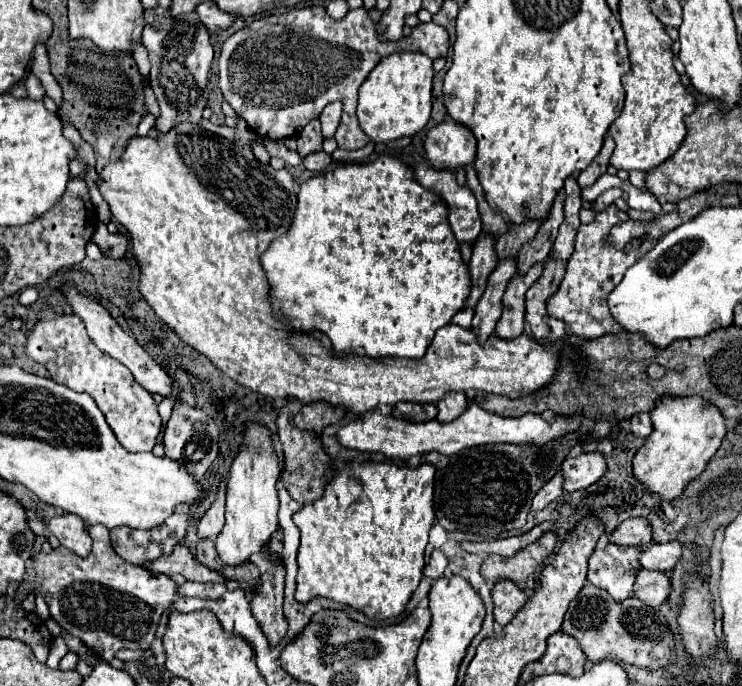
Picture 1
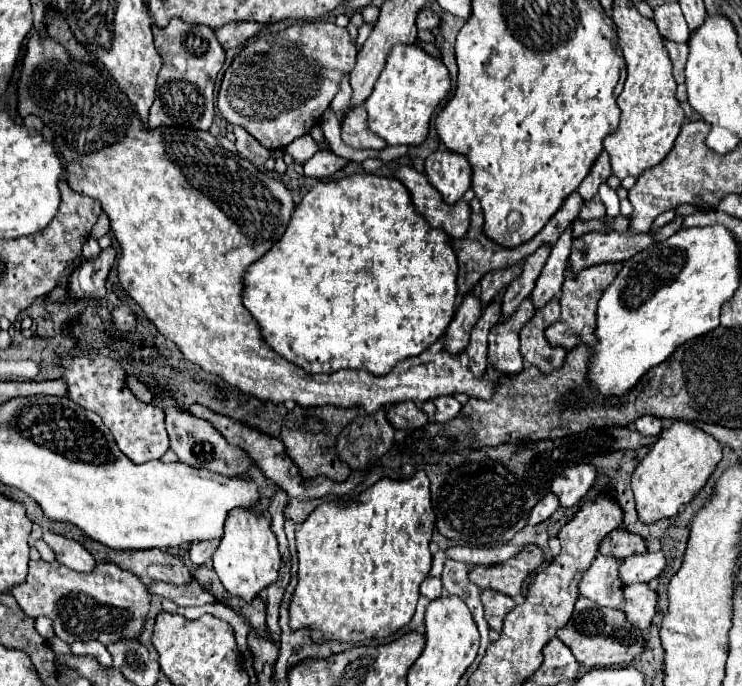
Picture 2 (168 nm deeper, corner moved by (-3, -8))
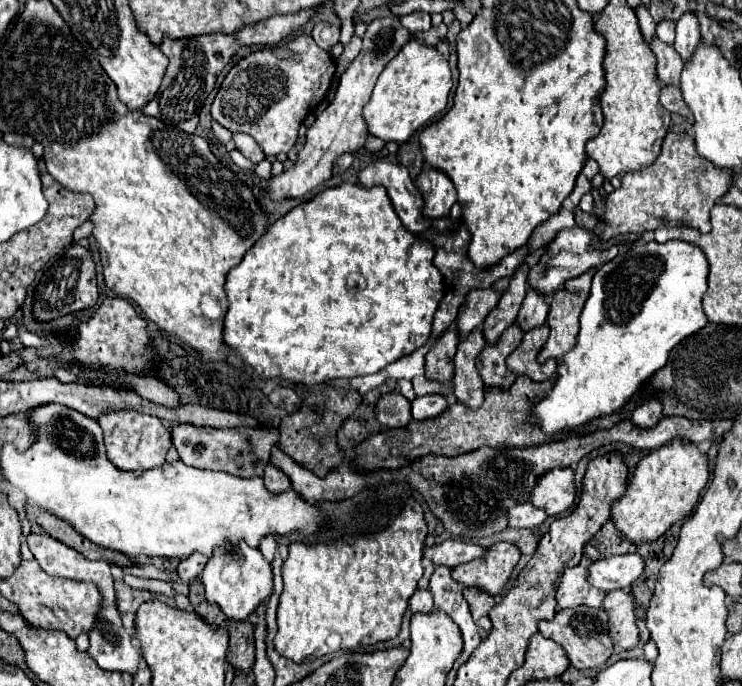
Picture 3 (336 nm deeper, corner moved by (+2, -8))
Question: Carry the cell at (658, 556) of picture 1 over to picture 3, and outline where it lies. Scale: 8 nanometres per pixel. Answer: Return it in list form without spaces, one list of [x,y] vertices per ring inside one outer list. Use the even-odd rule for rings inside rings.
[[[638,553],[616,555],[608,559],[598,559],[588,565],[586,579],[600,591],[614,591],[630,587],[644,571],[644,559]]]

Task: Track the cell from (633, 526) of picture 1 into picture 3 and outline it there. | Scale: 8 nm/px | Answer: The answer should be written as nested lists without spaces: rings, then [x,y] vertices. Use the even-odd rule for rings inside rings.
[[[608,521],[602,525],[602,529],[586,543],[584,547],[584,557],[588,561],[598,561],[610,555],[622,555],[628,553],[632,545],[620,535],[620,531],[616,531],[614,523]]]

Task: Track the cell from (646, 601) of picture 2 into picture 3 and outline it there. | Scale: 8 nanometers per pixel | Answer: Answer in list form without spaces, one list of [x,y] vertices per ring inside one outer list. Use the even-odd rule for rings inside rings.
[[[610,591],[602,603],[602,609],[608,613],[608,635],[614,641],[616,651],[634,649],[638,645],[638,627],[630,591]]]

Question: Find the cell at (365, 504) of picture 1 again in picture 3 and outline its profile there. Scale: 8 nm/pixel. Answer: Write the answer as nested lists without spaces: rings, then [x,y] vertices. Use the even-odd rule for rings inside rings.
[[[408,499],[404,509],[386,527],[382,527],[378,533],[356,537],[354,545],[346,541],[336,541],[330,545],[292,543],[288,559],[282,565],[284,591],[278,605],[278,633],[274,637],[274,649],[294,663],[304,663],[308,659],[336,653],[340,649],[354,651],[364,645],[394,639],[400,633],[400,623],[408,609],[408,599],[416,591],[418,581],[424,573],[424,537],[426,521],[422,507],[418,501]]]

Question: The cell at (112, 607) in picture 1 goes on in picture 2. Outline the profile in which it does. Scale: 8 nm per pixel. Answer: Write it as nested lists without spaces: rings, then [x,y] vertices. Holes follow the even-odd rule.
[[[29,561],[29,575],[11,591],[19,607],[29,617],[49,617],[55,635],[65,643],[101,641],[103,645],[117,641],[137,641],[145,615],[151,609],[151,591],[129,571],[113,563],[97,563],[91,573],[77,573],[59,561]]]

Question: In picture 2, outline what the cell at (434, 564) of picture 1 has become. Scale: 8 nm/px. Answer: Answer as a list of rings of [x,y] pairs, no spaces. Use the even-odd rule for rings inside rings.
[[[427,577],[421,583],[421,595],[425,595],[427,599],[437,599],[443,595],[443,583],[439,577]]]

